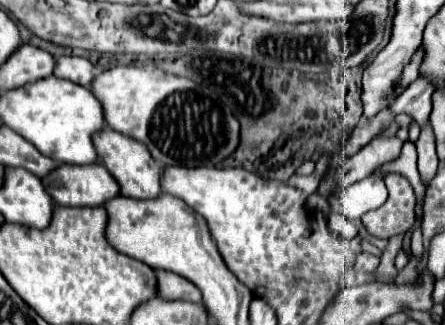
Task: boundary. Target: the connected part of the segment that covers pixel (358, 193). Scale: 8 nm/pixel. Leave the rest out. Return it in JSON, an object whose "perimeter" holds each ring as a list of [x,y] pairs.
{"perimeter":[[[376,173],[340,191],[340,197],[338,197],[340,213],[350,221],[360,219],[366,211],[378,209],[384,201],[386,201],[386,185],[382,177]]]}

